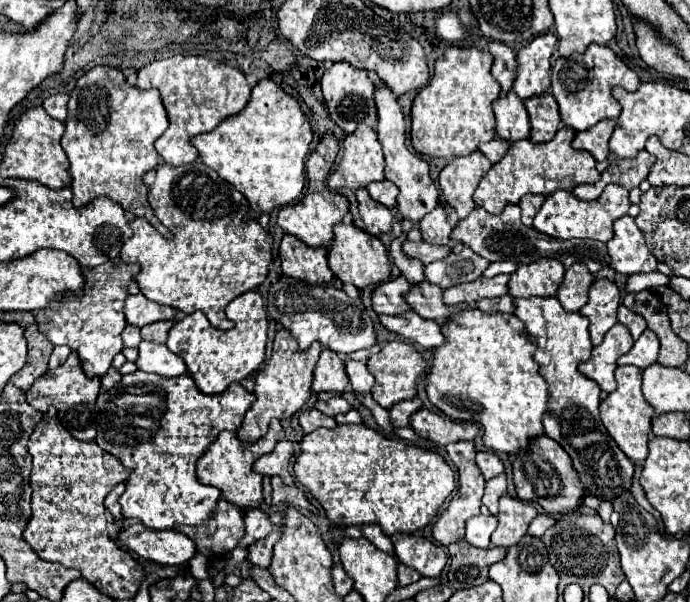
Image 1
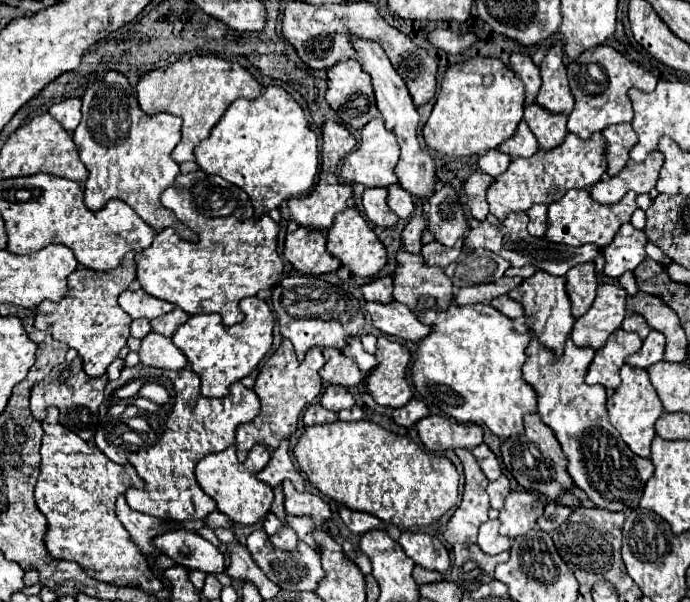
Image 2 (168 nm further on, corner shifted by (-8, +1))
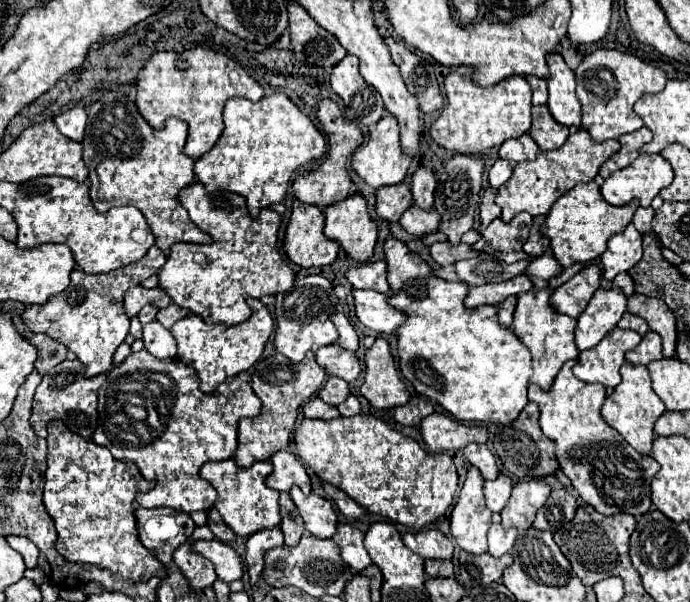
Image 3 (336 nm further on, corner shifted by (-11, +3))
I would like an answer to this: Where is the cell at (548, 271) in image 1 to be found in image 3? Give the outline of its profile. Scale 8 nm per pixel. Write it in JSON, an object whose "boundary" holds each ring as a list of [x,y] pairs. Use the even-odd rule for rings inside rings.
{"boundary":[[[545,287],[545,289],[531,289],[531,291],[525,291],[523,295],[517,295],[517,309],[513,315],[515,335],[519,335],[519,339],[523,339],[523,343],[531,349],[531,355],[533,355],[531,383],[537,383],[541,389],[551,387],[555,375],[559,373],[559,369],[563,367],[565,361],[579,357],[579,349],[573,341],[573,331],[575,331],[577,319],[557,313],[551,305],[551,293],[553,293],[553,289]]]}

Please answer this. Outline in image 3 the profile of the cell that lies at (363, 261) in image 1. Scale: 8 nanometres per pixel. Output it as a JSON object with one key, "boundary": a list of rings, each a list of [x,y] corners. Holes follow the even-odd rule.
{"boundary":[[[355,193],[341,203],[329,205],[323,213],[325,213],[325,237],[337,241],[339,247],[357,263],[369,263],[377,243],[377,225],[367,213],[367,201],[363,199],[363,195]]]}

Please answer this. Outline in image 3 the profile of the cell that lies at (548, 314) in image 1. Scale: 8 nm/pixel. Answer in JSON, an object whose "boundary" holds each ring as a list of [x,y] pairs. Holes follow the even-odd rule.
{"boundary":[[[577,359],[565,363],[549,391],[539,389],[539,385],[531,385],[527,397],[539,405],[539,425],[543,433],[555,441],[559,467],[573,481],[581,499],[603,515],[629,513],[633,517],[641,517],[651,507],[649,487],[653,475],[659,471],[659,463],[653,457],[637,453],[603,421],[599,411],[605,403],[605,387],[577,379],[571,371],[575,363]]]}

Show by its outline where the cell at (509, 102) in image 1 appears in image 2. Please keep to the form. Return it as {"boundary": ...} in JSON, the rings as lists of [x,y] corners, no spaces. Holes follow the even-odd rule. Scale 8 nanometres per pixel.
{"boundary":[[[522,121],[516,135],[500,145],[500,151],[510,155],[512,159],[516,159],[516,157],[532,157],[538,151],[538,141],[532,135],[532,131],[528,129],[528,125]]]}

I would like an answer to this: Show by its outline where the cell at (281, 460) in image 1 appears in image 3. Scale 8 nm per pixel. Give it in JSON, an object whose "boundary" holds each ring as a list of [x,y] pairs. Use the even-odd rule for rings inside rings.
{"boundary":[[[277,451],[271,457],[273,473],[267,477],[267,487],[277,491],[289,491],[293,485],[311,485],[311,479],[303,463],[291,451]]]}

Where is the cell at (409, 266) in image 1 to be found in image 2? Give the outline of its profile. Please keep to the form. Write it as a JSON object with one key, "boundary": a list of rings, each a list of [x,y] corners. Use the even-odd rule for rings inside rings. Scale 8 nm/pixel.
{"boundary":[[[416,207],[414,215],[410,217],[406,229],[402,231],[402,241],[404,241],[404,249],[408,253],[420,253],[420,235],[426,227],[426,221],[424,221],[424,213],[422,213],[422,207]]]}

